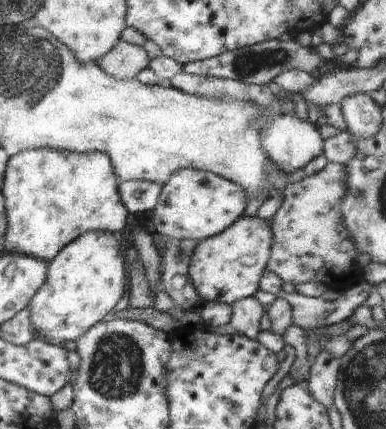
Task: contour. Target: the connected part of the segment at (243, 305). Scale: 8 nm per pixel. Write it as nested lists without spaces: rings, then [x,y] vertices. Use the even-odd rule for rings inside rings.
[[[248,297],[232,304],[231,326],[249,339],[256,339],[260,330],[260,318],[266,308],[254,297]]]

